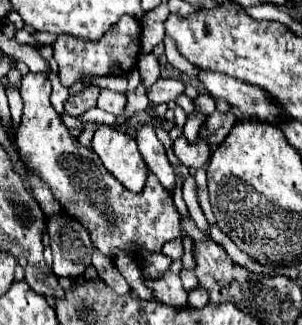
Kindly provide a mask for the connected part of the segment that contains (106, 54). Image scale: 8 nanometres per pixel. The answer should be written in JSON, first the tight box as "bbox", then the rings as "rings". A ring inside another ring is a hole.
{"bbox":[54,16,140,86],"rings":[[[122,16],[122,20],[106,32],[106,38],[98,42],[84,42],[84,40],[74,40],[72,36],[58,36],[54,44],[54,58],[60,66],[58,74],[62,84],[72,86],[76,80],[80,80],[84,74],[96,74],[96,76],[120,76],[130,72],[130,68],[136,64],[138,54],[140,54],[140,24],[132,16]]]}

